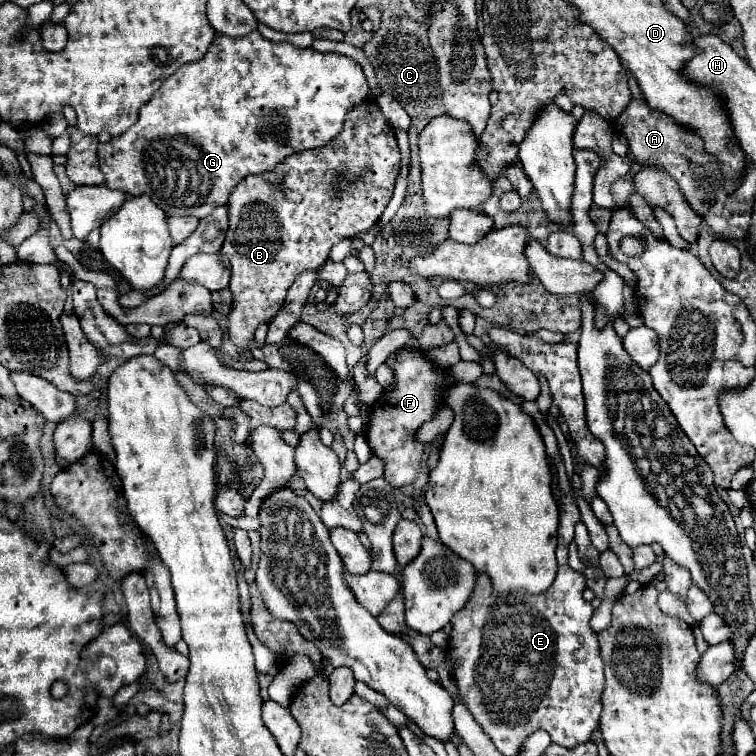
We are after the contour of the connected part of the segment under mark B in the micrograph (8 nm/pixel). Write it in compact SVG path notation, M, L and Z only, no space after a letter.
M365 100L365 104L355 106L345 116L345 126L329 146L321 150L305 150L292 154L265 174L253 174L243 178L229 196L229 230L221 254L231 262L231 284L233 308L229 312L229 336L239 346L239 356L247 360L251 356L247 344L259 324L269 322L277 310L283 306L285 294L295 278L305 272L317 272L329 258L331 248L361 232L371 228L387 208L395 180L401 170L401 152L395 140L395 132L385 120L381 108L375 100Z

